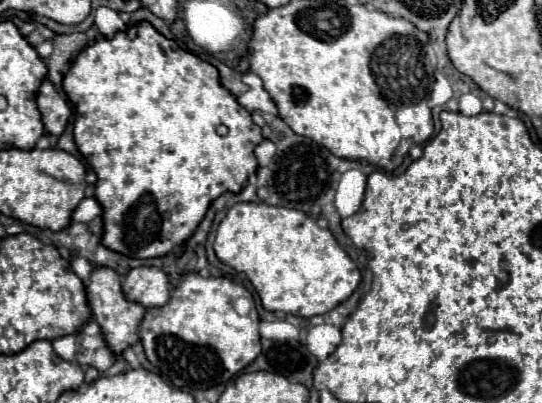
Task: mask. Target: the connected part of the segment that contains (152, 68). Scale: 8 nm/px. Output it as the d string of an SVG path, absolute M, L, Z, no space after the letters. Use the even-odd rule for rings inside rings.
M150 23L80 51L64 75L64 91L78 111L74 141L98 177L94 197L104 211L102 245L124 257L152 259L174 253L192 237L212 201L222 193L240 193L248 175L258 169L254 147L262 143L262 131L220 85L216 67L180 49ZM218 125L228 127L226 137L216 133Z

